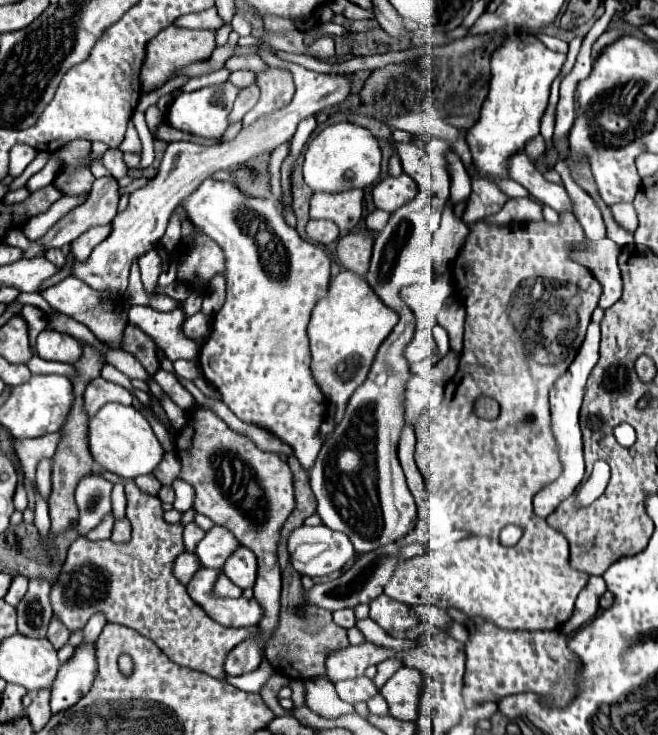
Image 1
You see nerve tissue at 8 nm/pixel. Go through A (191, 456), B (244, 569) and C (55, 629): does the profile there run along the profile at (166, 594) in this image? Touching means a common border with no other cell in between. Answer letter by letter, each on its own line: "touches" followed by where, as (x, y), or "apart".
A: touches (234, 647)
B: apart
C: touches (62, 623)

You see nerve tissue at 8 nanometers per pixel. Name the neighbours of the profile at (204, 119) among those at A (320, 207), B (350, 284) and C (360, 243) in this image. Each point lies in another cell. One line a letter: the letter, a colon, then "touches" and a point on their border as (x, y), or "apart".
A: apart
B: apart
C: apart

